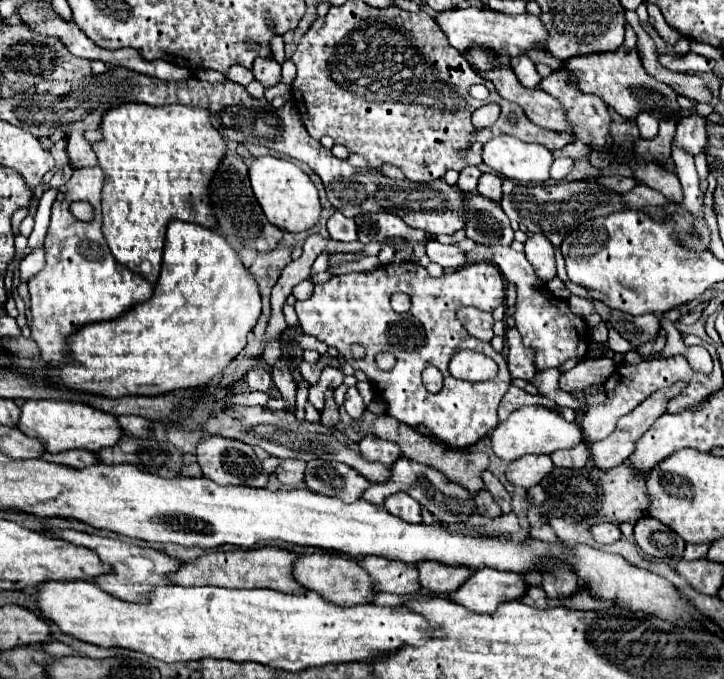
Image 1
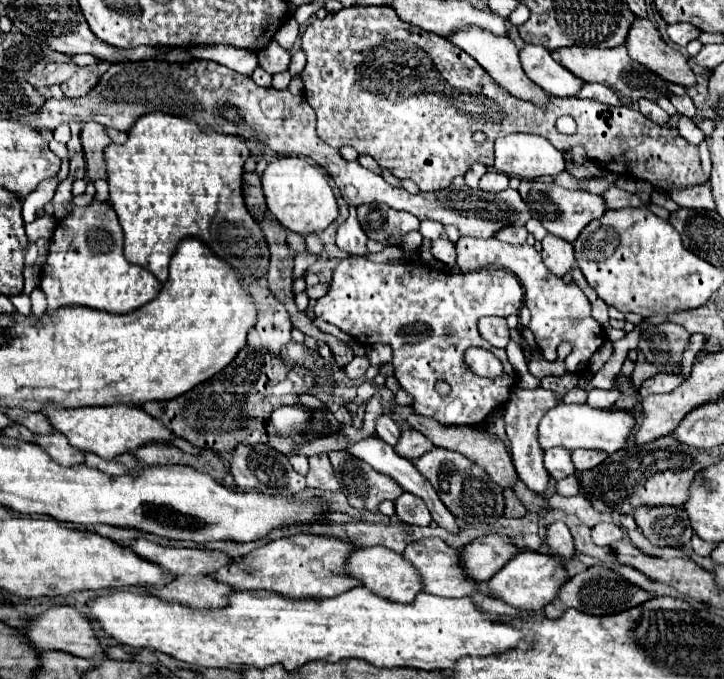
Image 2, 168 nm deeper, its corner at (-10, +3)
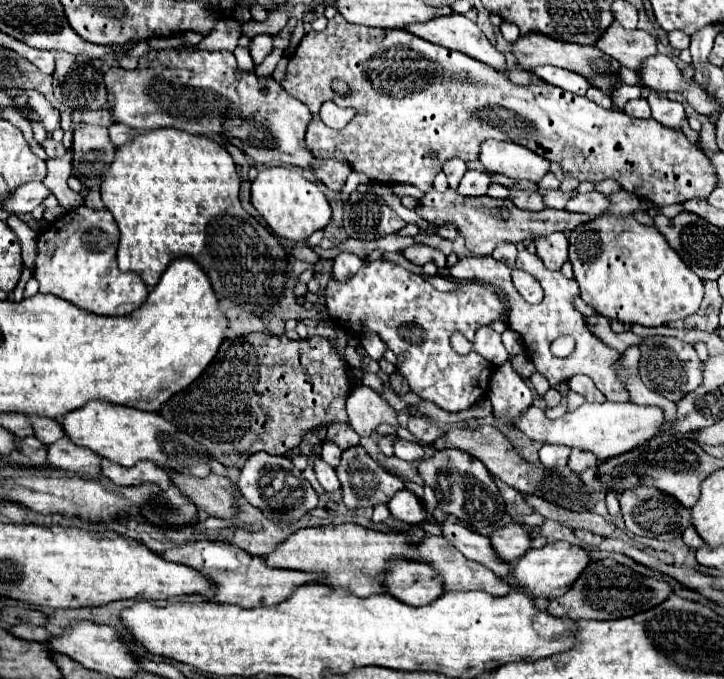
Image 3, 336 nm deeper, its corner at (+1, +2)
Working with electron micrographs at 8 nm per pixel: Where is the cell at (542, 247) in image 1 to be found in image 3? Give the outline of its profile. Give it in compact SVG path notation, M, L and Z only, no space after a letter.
M554 232L552 236L540 236L536 242L536 254L548 270L560 270L568 260L568 238L564 232Z

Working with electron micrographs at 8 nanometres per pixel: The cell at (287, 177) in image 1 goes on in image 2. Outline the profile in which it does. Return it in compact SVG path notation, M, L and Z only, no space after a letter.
M287 155L271 161L261 175L261 183L263 183L263 193L267 199L269 211L289 231L295 231L301 235L321 233L335 221L339 213L337 201L333 197L333 191L325 175L303 157Z

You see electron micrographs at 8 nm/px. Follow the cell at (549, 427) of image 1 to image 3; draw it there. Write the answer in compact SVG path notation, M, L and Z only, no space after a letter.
M602 402L602 404L582 404L574 412L566 412L562 418L548 420L544 410L530 406L518 418L518 428L532 440L542 444L564 444L570 448L584 448L596 454L598 460L608 460L612 456L630 452L644 442L658 436L664 424L664 410L658 406L638 406L634 402Z

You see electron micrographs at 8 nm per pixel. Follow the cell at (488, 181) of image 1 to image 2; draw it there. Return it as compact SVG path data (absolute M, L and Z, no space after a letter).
M487 171L479 183L479 189L491 191L491 193L499 193L507 187L509 187L509 177L505 173L497 173L497 171Z

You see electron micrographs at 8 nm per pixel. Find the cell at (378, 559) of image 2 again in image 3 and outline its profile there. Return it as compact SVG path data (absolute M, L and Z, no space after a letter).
M396 558L386 572L386 588L388 594L410 606L426 606L444 594L444 580L424 562Z

